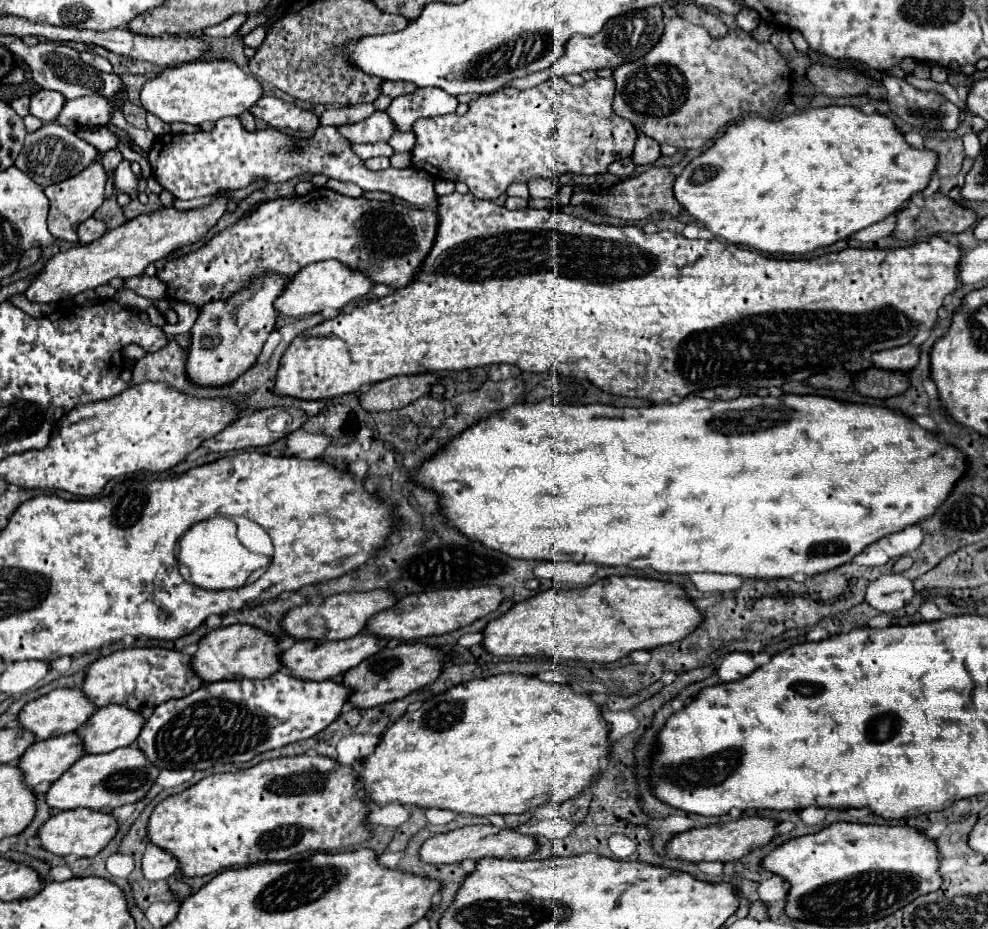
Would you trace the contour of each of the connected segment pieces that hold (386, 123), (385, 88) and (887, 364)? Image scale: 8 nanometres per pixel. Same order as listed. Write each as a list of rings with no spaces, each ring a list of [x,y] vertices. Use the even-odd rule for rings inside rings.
[[[373,112],[369,118],[341,126],[339,132],[353,144],[373,144],[381,140],[389,140],[397,130],[393,128],[393,120],[389,120],[387,112]]]
[[[385,80],[381,82],[381,92],[389,98],[397,98],[401,94],[411,94],[415,90],[417,90],[417,86],[407,84],[407,82],[385,82]]]
[[[905,344],[891,350],[881,350],[871,354],[871,362],[883,370],[909,372],[919,362],[919,348],[913,344]]]

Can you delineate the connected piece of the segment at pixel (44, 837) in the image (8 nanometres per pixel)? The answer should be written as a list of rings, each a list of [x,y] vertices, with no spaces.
[[[75,808],[69,812],[55,812],[47,822],[41,824],[37,830],[37,838],[41,842],[41,848],[57,854],[57,856],[79,856],[89,858],[95,856],[99,850],[107,846],[107,842],[117,832],[117,820],[111,814],[93,812],[89,808]]]

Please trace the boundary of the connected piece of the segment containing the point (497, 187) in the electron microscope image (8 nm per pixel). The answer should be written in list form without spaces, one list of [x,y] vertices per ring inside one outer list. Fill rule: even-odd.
[[[551,76],[549,80],[545,80],[545,82],[541,82],[541,84],[537,84],[533,88],[527,88],[527,90],[503,88],[503,90],[497,90],[497,92],[493,92],[489,96],[479,96],[477,100],[471,100],[469,102],[469,110],[463,116],[449,114],[449,116],[433,116],[429,120],[425,120],[425,118],[417,120],[417,124],[413,124],[413,132],[417,136],[417,144],[415,144],[413,154],[411,154],[411,164],[415,168],[427,170],[433,178],[451,180],[451,182],[465,182],[469,186],[471,194],[477,196],[477,198],[483,198],[483,200],[493,200],[493,198],[505,194],[505,190],[511,184],[515,184],[515,182],[527,184],[533,178],[557,178],[557,176],[569,174],[569,172],[571,174],[603,174],[603,172],[607,172],[607,166],[611,162],[615,162],[619,158],[631,156],[633,146],[635,146],[635,140],[637,140],[637,130],[633,128],[633,124],[629,120],[623,120],[623,118],[619,118],[619,116],[613,114],[613,110],[611,110],[613,94],[615,94],[615,82],[613,80],[607,80],[607,78],[595,78],[595,80],[589,80],[589,82],[583,82],[581,86],[571,86],[563,78]]]

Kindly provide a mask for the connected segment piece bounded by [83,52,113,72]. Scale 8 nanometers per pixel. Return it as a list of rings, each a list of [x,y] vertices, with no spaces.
[[[83,52],[83,58],[85,58],[87,64],[91,64],[93,68],[97,68],[101,72],[113,72],[111,62],[107,58],[103,58],[103,56],[97,56],[97,54],[91,54],[91,52]]]

